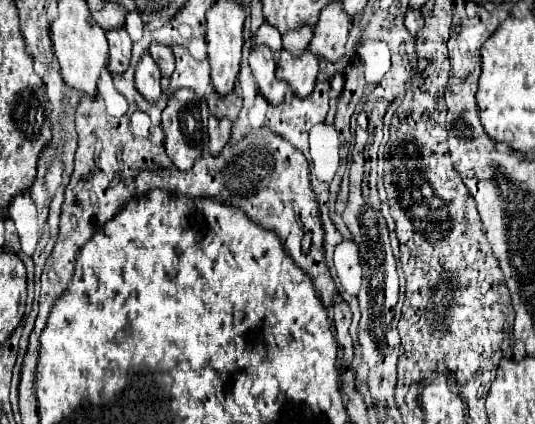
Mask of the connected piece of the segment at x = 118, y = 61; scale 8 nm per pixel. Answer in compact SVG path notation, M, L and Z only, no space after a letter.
M124 28L108 32L106 36L110 42L110 66L108 66L108 70L112 76L124 74L128 70L128 64L130 64L132 40Z

